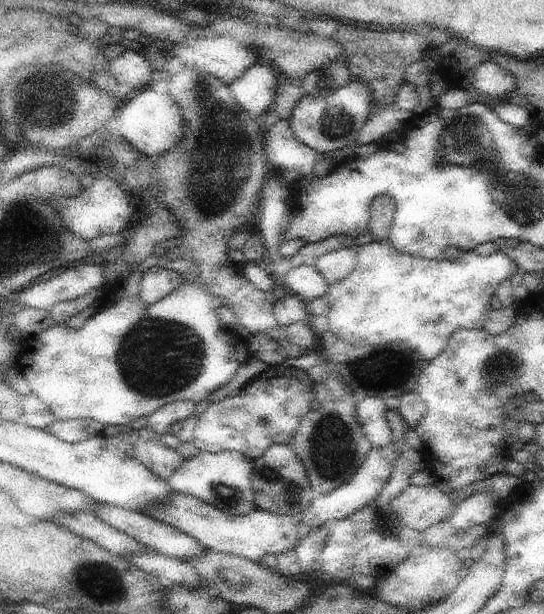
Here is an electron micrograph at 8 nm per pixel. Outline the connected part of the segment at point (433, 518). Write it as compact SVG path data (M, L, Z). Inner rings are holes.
M485 480L475 481L475 484L466 486L453 494L455 500L442 492L442 486L429 484L427 486L417 486L409 484L407 490L403 490L395 500L391 502L393 512L397 514L397 522L401 526L409 526L417 532L425 532L431 525L439 524L443 520L450 520L457 508L465 498L475 493L475 490L485 490Z

